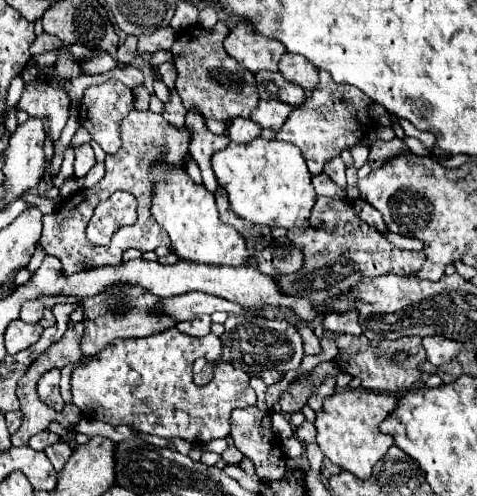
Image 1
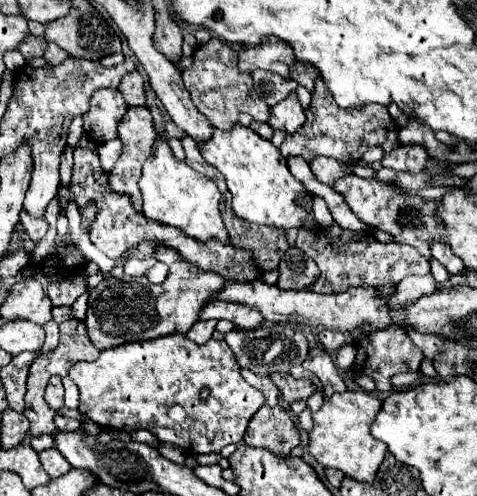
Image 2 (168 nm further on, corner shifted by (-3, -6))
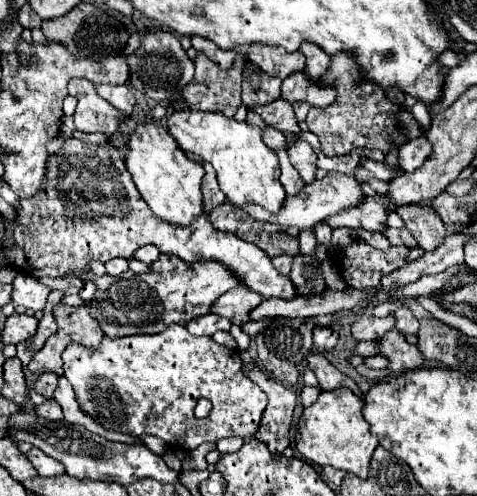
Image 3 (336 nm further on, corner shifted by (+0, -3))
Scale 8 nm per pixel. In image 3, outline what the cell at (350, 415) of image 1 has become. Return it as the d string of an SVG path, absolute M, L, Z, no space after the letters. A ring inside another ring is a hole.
M339 388L331 392L321 392L319 398L303 410L297 422L295 448L299 454L317 466L333 466L365 478L369 472L369 460L373 450L379 446L377 436L369 432L369 422L363 418L363 400L351 390Z

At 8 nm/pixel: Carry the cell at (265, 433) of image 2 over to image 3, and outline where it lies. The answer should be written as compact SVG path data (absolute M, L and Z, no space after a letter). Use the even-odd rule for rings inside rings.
M243 364L243 372L253 382L257 382L257 386L269 398L269 406L265 408L261 428L255 438L265 442L271 452L281 454L289 446L289 428L291 428L291 418L293 418L297 396L291 388L265 376L257 364L253 364L253 366Z

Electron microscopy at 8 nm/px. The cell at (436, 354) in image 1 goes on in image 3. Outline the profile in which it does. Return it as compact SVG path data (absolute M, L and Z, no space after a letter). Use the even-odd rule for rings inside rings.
M405 306L397 308L395 310L395 328L403 334L417 334L417 328L419 328L419 320L413 316L413 312Z

